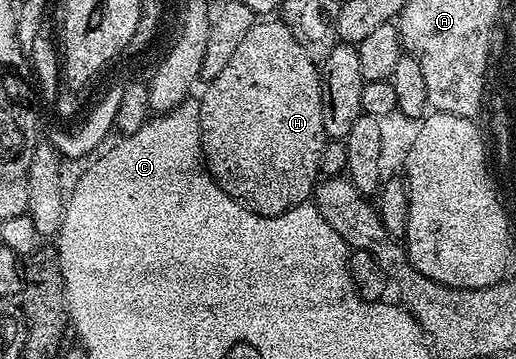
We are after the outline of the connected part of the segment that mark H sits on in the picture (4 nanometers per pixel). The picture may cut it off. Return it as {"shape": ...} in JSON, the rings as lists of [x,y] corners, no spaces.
{"shape":[[[264,17],[253,22],[250,33],[242,37],[238,49],[234,49],[234,57],[214,77],[204,91],[204,96],[199,96],[200,104],[200,148],[204,154],[204,165],[208,168],[214,182],[221,187],[231,199],[236,199],[243,207],[249,207],[256,215],[281,215],[290,209],[294,209],[300,203],[309,202],[320,175],[320,162],[322,161],[322,149],[326,142],[324,126],[322,125],[322,89],[320,88],[320,68],[310,57],[306,57],[306,49],[298,45],[292,30],[279,18]]]}

